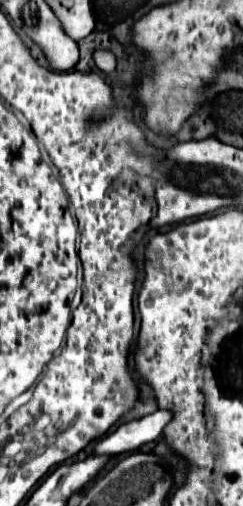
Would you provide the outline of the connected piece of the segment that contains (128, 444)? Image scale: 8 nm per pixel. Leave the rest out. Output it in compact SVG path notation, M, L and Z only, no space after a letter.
M157 410L157 412L153 412L149 416L143 416L139 420L125 422L115 432L103 436L95 444L93 454L115 456L115 454L123 454L123 452L133 452L139 446L157 440L169 420L171 420L171 412Z

